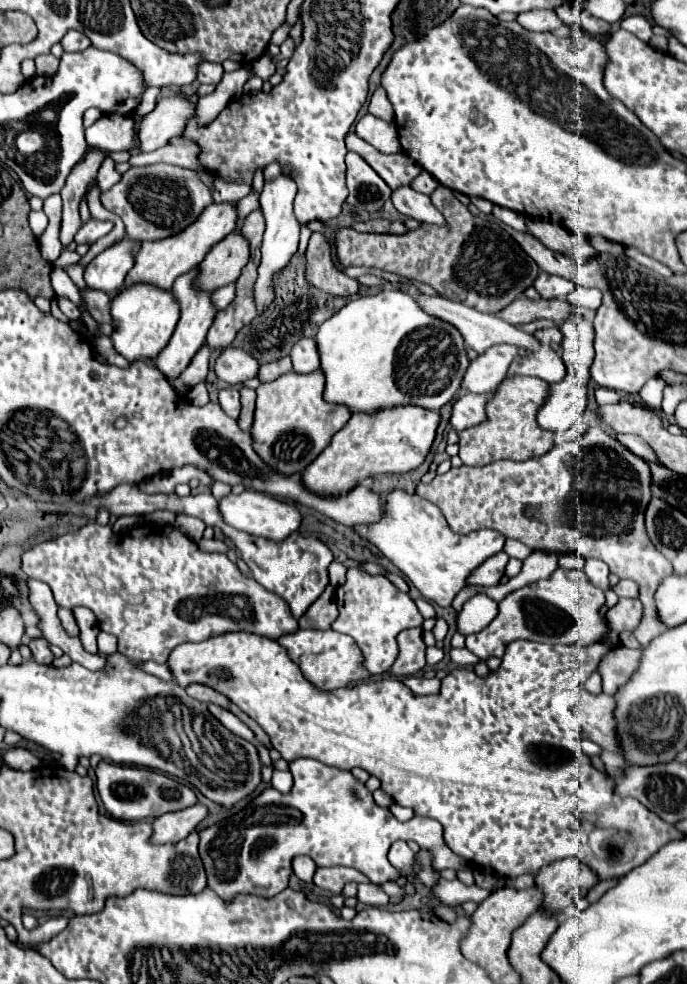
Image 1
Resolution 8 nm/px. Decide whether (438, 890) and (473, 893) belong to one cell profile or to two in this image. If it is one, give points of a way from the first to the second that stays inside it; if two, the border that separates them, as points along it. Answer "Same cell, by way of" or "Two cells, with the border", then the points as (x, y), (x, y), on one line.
Same cell, by way of (456, 892)

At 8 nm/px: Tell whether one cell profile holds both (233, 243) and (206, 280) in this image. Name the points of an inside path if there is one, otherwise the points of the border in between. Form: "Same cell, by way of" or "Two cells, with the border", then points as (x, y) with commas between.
Same cell, by way of (223, 251)

